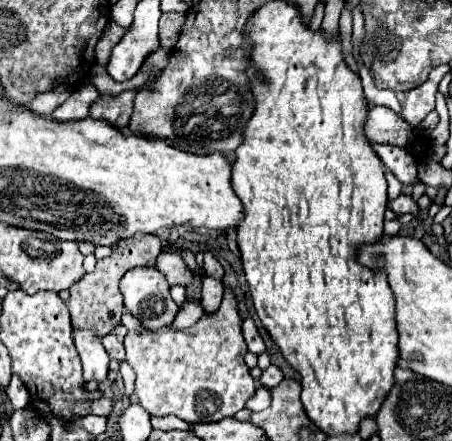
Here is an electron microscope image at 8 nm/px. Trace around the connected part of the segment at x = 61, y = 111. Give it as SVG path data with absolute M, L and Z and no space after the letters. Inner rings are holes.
M89 82L81 88L77 88L75 92L71 92L71 96L61 106L57 106L51 116L53 116L53 120L63 120L63 122L87 118L89 108L97 100L97 96L99 96L99 90Z

